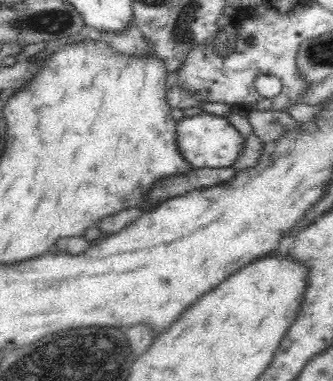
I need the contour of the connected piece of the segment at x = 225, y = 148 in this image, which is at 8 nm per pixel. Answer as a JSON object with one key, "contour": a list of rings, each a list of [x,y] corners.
{"contour":[[[203,112],[176,122],[176,146],[180,156],[193,168],[229,167],[237,157],[243,136],[230,125],[226,116]]]}

